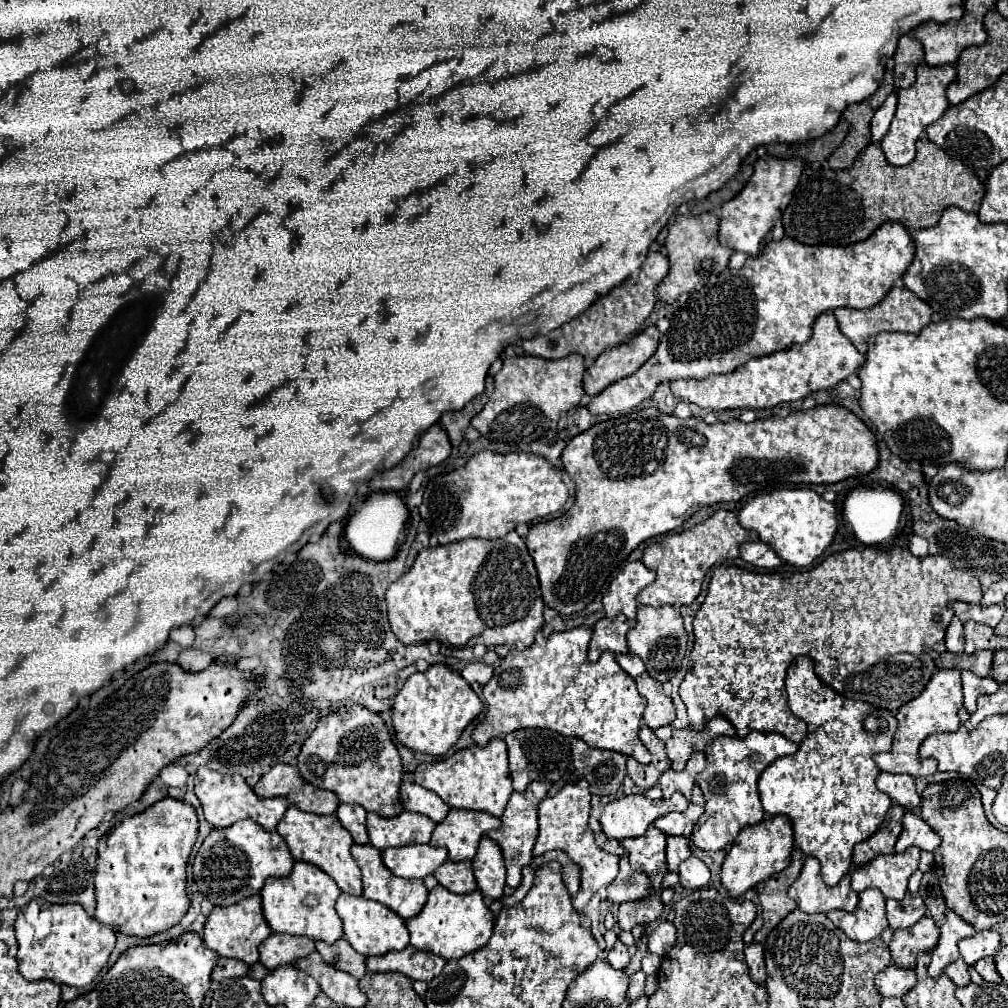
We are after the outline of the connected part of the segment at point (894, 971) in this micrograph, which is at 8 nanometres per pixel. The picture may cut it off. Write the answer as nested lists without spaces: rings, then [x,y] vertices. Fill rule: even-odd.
[[[889,965],[875,975],[875,987],[883,997],[903,997],[917,983],[913,969]]]

